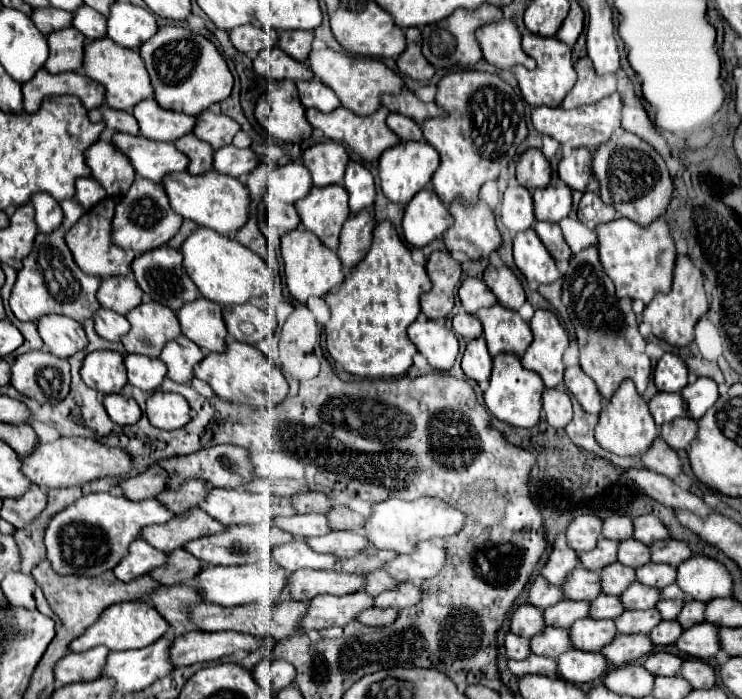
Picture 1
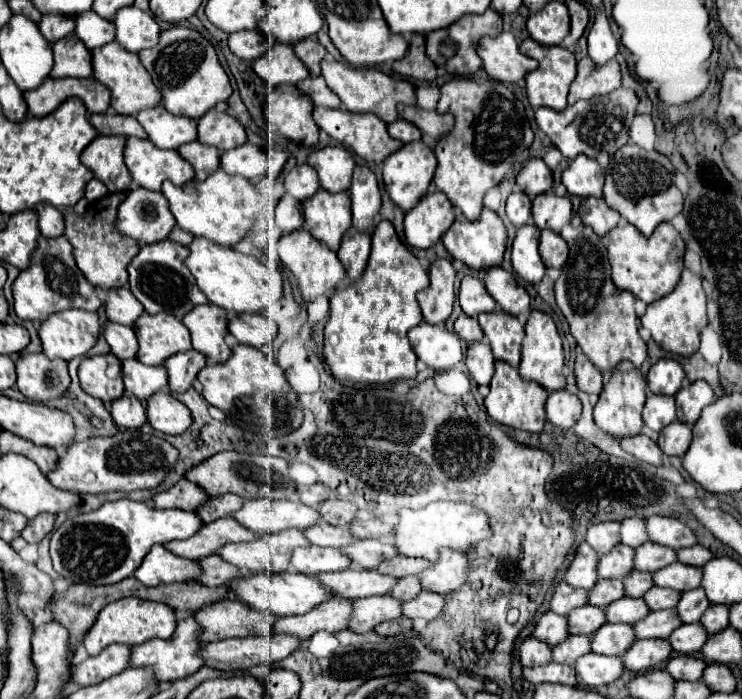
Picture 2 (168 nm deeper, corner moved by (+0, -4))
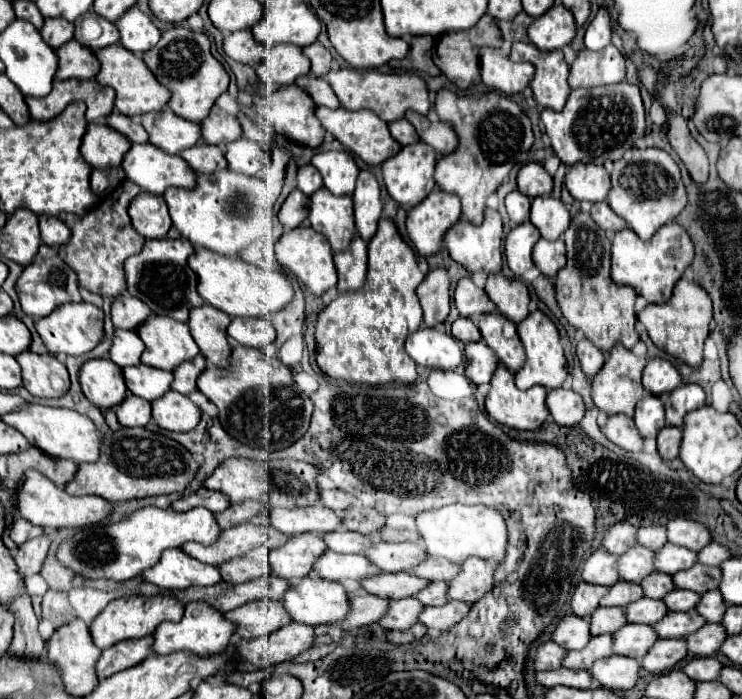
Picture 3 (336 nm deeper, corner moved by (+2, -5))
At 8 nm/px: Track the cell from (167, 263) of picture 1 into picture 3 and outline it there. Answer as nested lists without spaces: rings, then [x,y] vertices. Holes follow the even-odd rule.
[[[184,238],[146,240],[142,252],[126,260],[128,292],[148,304],[154,314],[186,322],[190,310],[204,304],[204,300],[196,294],[196,274],[188,266],[188,258],[192,252],[194,246]]]

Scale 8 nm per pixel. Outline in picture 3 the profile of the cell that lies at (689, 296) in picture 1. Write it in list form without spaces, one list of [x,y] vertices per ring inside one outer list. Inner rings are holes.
[[[680,280],[674,286],[674,294],[664,304],[648,304],[644,310],[638,312],[638,320],[644,324],[650,340],[664,352],[668,352],[674,358],[684,360],[690,366],[702,364],[702,346],[710,332],[710,320],[712,320],[712,300],[706,294],[702,286],[696,282]]]

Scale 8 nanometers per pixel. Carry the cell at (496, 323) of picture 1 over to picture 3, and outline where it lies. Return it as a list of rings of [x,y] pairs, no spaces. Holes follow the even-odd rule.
[[[490,312],[490,314],[480,316],[478,328],[480,328],[480,334],[482,334],[484,342],[496,352],[498,360],[508,370],[518,372],[524,366],[526,354],[524,354],[524,346],[518,338],[514,322],[510,322],[502,314]]]

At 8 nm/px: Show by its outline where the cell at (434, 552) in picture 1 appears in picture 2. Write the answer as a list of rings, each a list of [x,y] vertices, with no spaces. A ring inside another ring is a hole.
[[[440,549],[438,561],[432,567],[418,573],[418,579],[422,589],[444,595],[464,585],[466,569],[468,569],[468,561],[464,553],[458,553],[452,549]]]

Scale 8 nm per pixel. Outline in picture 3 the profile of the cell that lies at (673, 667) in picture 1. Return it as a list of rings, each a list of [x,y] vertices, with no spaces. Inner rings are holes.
[[[694,658],[684,666],[684,672],[698,682],[706,682],[706,680],[718,680],[722,668],[724,666],[718,658]]]

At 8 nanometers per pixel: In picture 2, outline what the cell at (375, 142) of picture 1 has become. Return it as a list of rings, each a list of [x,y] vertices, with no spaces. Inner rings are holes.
[[[314,107],[314,121],[316,125],[326,131],[332,139],[340,141],[346,149],[354,151],[358,157],[362,157],[364,161],[372,161],[372,163],[380,163],[384,161],[390,153],[394,153],[396,149],[402,147],[400,141],[392,139],[386,131],[386,123],[380,121],[376,115],[372,113],[348,113],[348,111],[340,111],[340,109],[328,109],[328,107]]]

